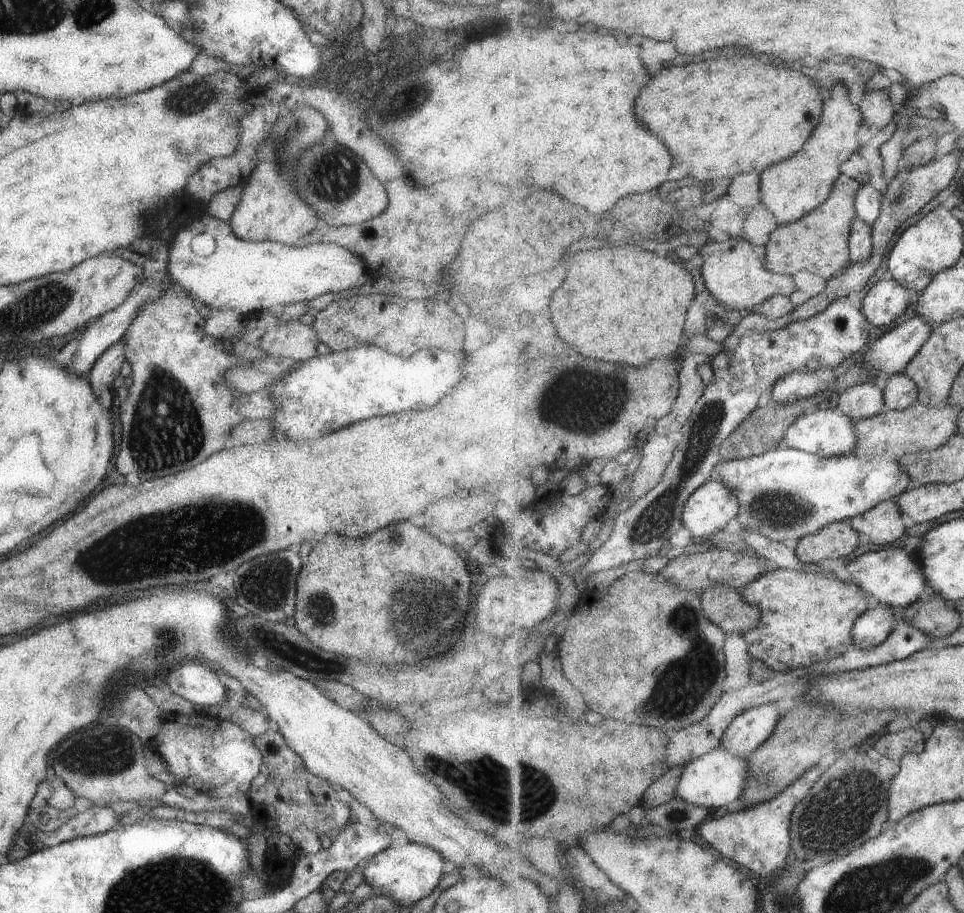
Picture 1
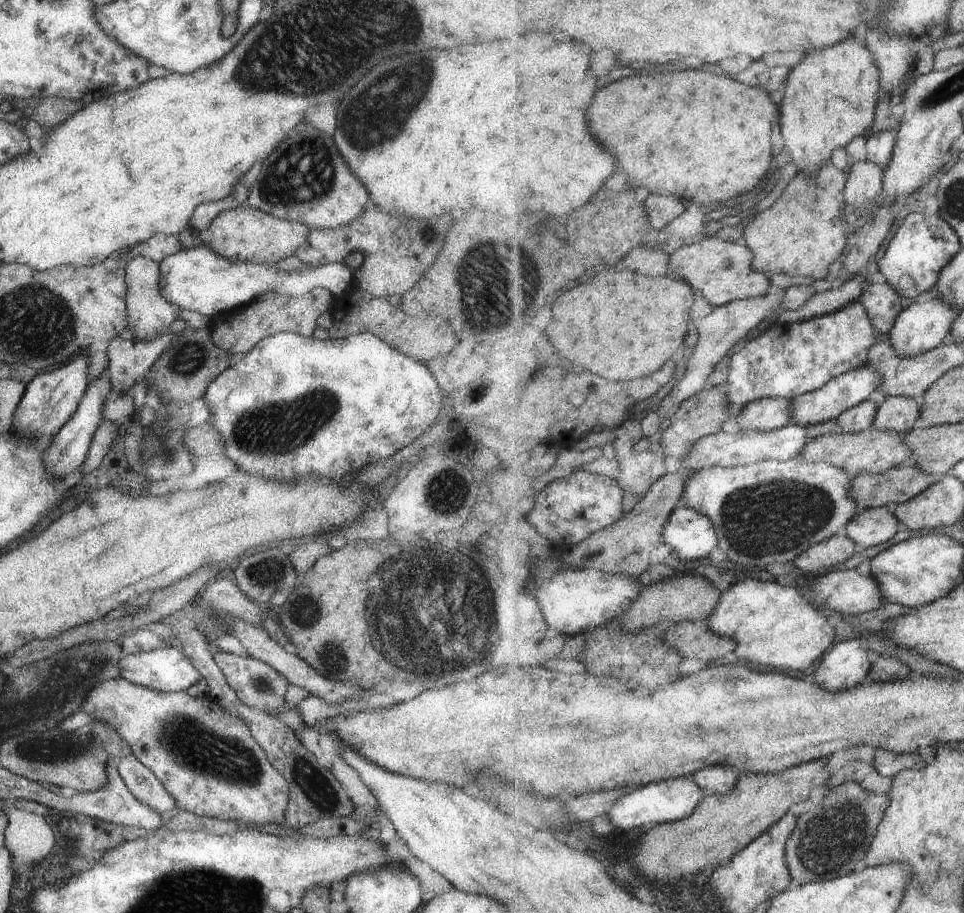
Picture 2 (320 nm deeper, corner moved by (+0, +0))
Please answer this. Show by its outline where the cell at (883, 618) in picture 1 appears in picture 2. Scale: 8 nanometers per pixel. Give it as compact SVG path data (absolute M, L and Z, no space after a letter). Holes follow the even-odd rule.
M861 638L837 643L819 660L814 682L831 692L854 689L865 684L874 658Z

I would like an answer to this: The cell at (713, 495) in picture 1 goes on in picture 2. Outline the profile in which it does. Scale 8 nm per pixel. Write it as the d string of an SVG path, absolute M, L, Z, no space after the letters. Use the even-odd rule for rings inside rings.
M679 506L666 522L664 542L684 560L703 560L718 546L715 523L693 508Z

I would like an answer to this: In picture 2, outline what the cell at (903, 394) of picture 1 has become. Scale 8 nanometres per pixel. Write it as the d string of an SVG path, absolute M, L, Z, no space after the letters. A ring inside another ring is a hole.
M887 396L877 411L874 426L877 430L908 433L915 428L919 416L921 417L920 404L915 398Z

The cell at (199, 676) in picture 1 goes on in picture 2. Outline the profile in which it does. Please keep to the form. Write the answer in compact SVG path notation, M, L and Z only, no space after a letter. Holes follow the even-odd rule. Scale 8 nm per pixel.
M161 647L147 652L121 656L118 662L119 674L130 683L147 687L157 692L170 693L189 688L201 678L192 662L173 647Z

